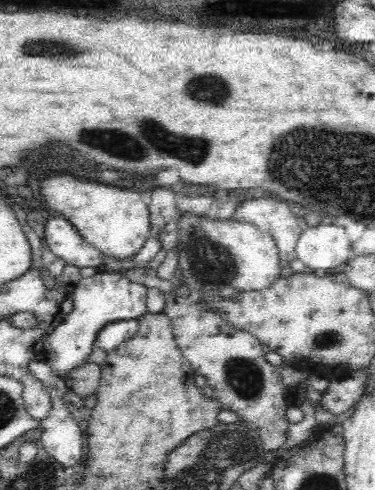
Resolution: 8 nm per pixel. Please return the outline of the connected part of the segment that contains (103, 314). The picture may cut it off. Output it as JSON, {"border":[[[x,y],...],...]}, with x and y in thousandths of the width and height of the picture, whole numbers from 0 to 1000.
{"border":[[[309,551],[256,557],[243,567],[219,567],[205,580],[192,582],[192,588],[192,635],[149,665],[139,682],[128,684],[109,712],[109,724],[128,749],[139,751],[149,767],[163,769],[229,743],[248,712],[251,686],[272,673],[272,665],[309,653],[360,651],[392,635],[392,586],[347,576]]]}

